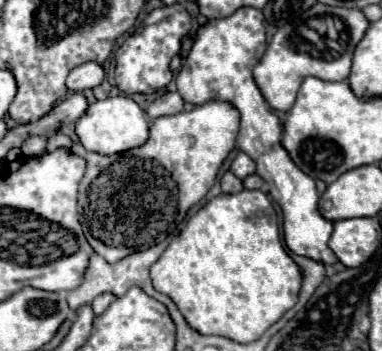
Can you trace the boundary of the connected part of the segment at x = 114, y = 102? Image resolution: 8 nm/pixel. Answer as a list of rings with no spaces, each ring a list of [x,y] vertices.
[[[109,96],[89,104],[85,114],[77,120],[77,136],[87,150],[99,154],[119,154],[143,146],[149,138],[149,122],[145,112],[129,96]]]

